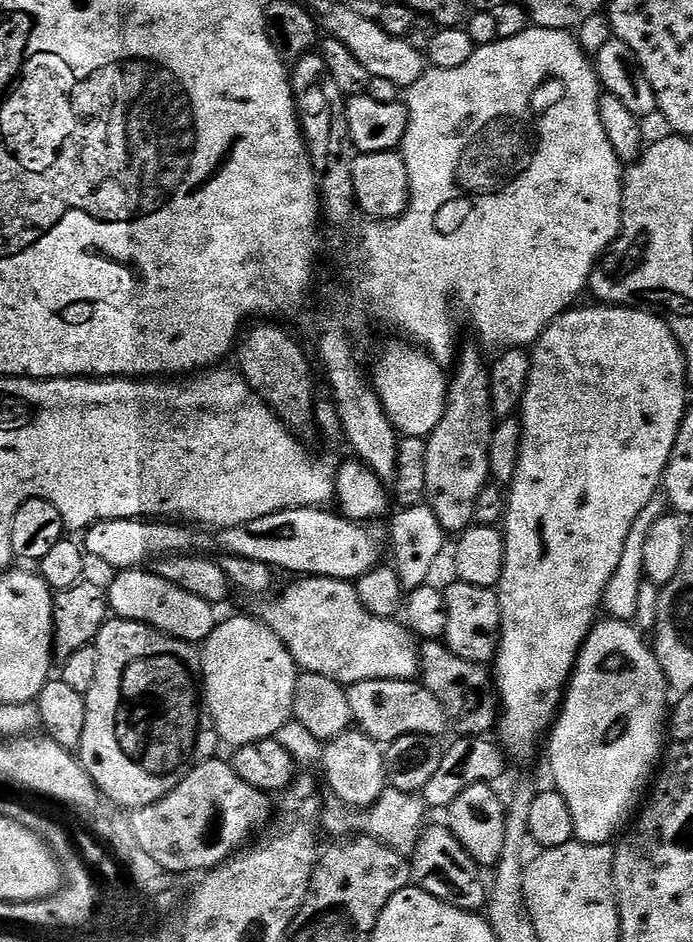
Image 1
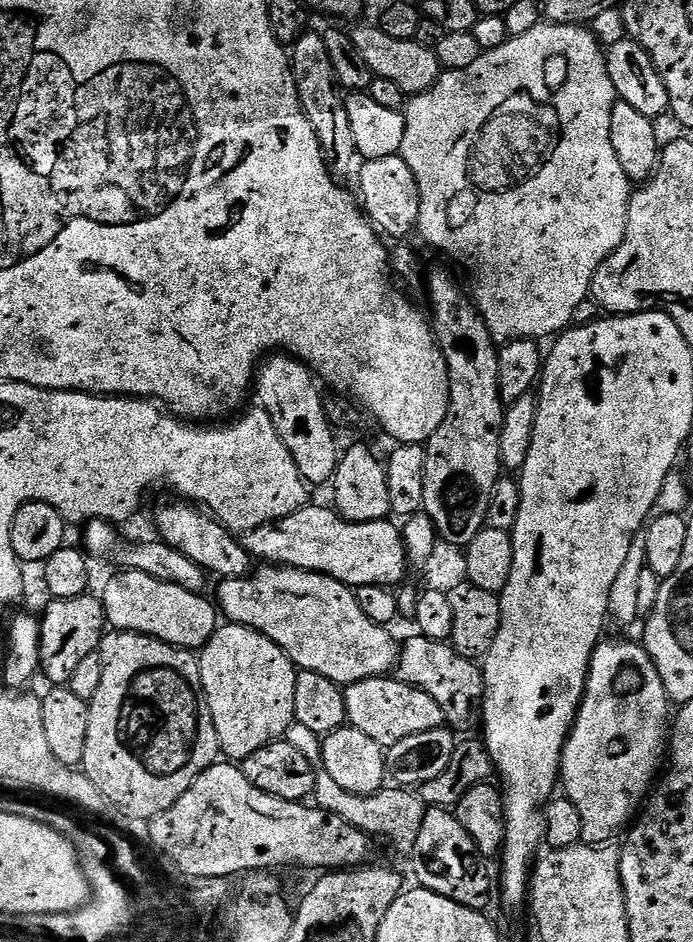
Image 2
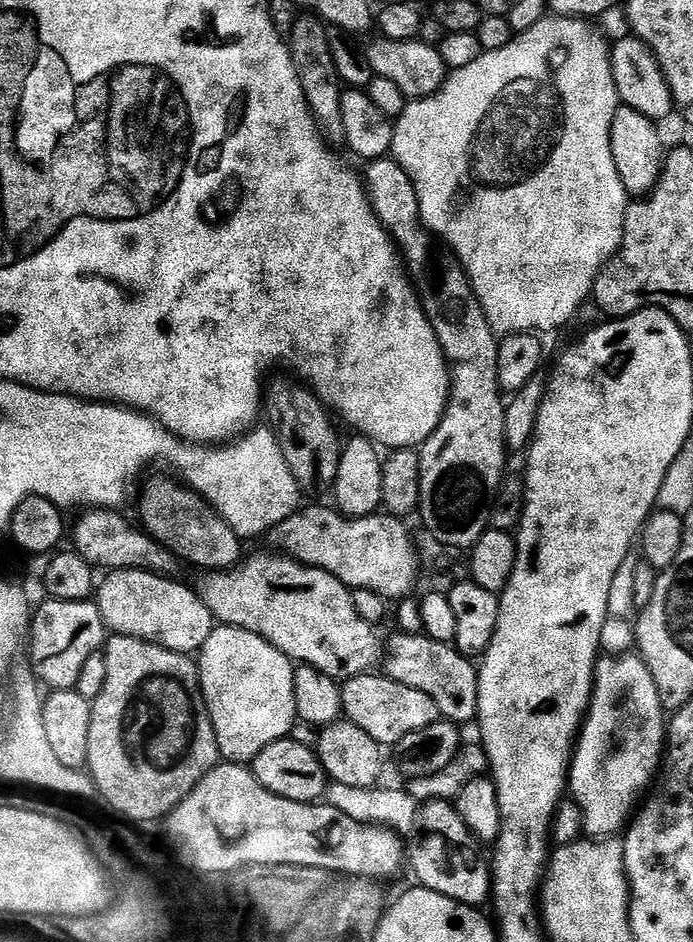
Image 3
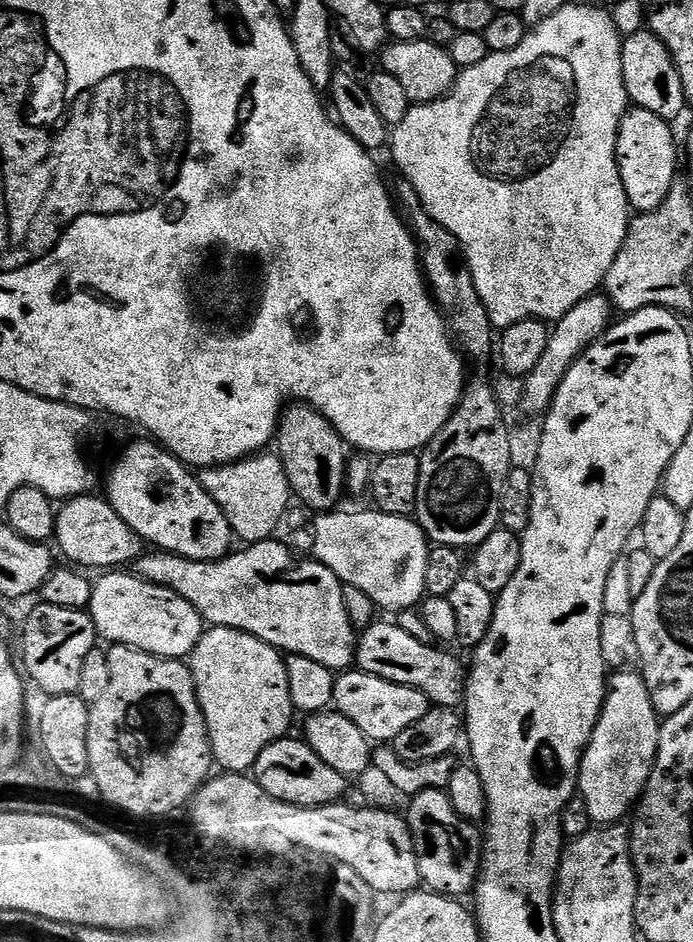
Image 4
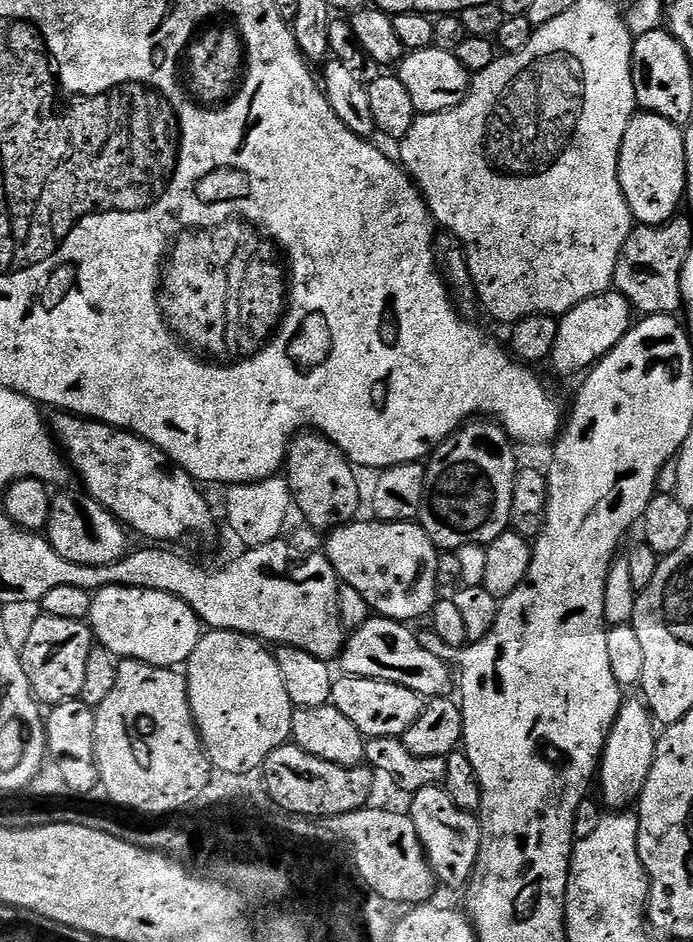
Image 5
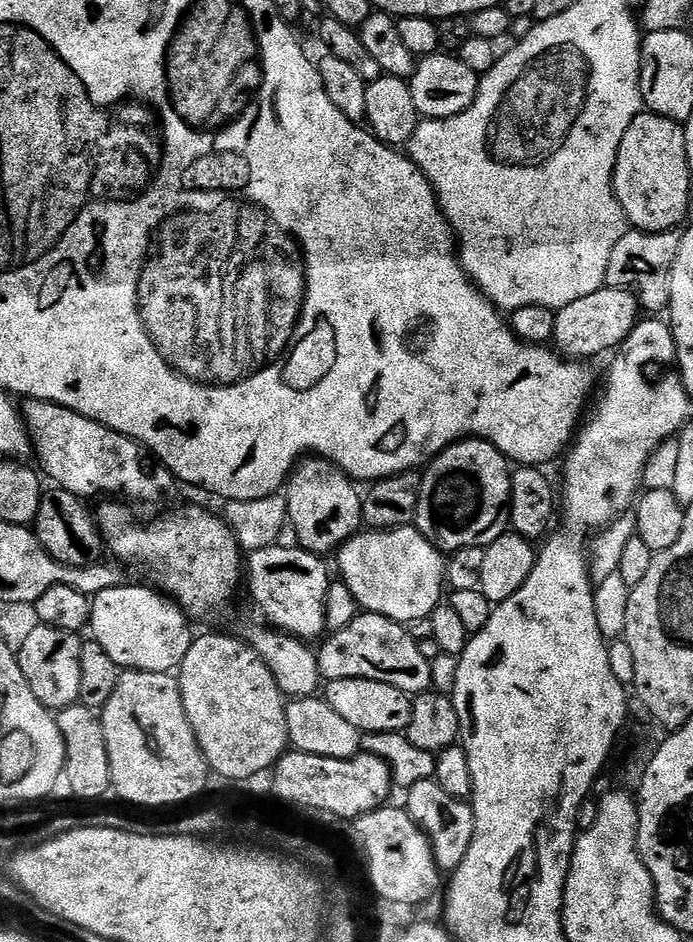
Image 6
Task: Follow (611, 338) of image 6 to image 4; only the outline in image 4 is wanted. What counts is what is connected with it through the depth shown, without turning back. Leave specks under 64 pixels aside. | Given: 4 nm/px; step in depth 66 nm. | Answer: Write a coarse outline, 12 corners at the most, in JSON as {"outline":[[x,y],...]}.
{"outline":[[597,294],[555,321],[546,354],[523,381],[526,415],[547,413],[572,364],[608,331]]}

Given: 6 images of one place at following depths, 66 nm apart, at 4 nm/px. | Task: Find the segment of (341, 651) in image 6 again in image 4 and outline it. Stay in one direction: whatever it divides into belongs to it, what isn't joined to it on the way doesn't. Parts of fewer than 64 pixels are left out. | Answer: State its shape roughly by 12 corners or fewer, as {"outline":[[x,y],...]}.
{"outline":[[396,624],[359,633],[354,664],[459,709],[465,665]]}

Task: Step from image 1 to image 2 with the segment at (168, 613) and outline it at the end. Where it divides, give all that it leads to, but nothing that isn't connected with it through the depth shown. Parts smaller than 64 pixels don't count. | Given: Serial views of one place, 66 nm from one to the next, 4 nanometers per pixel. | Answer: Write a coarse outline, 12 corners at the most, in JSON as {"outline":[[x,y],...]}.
{"outline":[[120,570],[102,591],[113,629],[203,649],[207,595]]}

